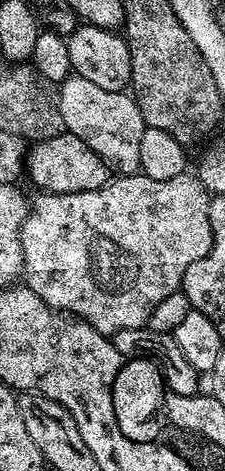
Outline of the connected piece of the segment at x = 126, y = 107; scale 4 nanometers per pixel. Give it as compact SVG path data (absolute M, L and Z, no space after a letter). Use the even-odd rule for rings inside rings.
M70 66L63 69L57 81L57 99L61 102L61 114L65 114L68 125L84 132L104 153L115 156L138 157L141 136L145 124L141 119L134 99L123 93L122 87L110 88L93 82L89 74Z

